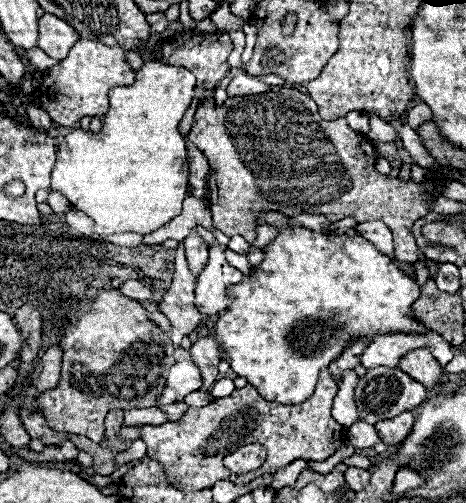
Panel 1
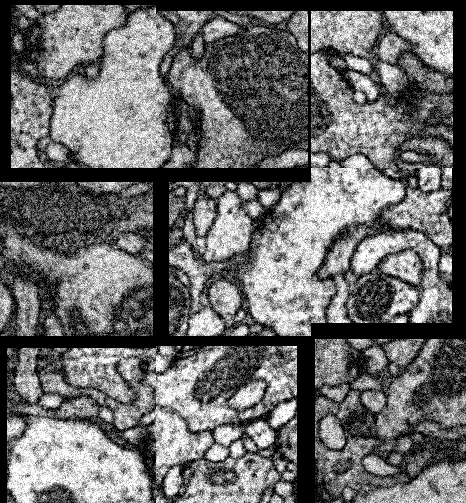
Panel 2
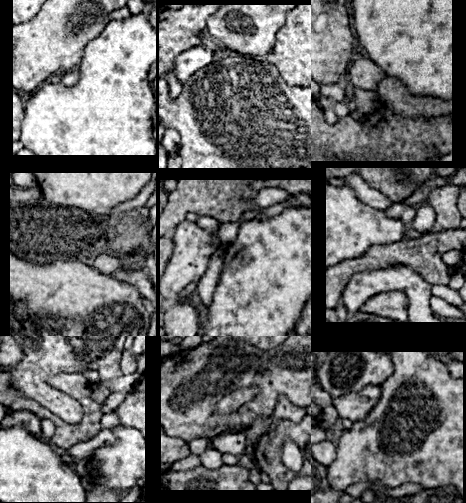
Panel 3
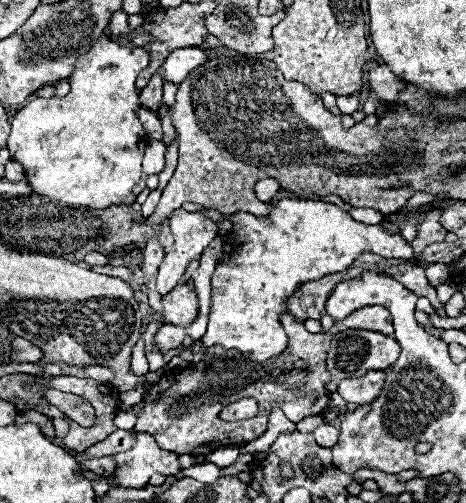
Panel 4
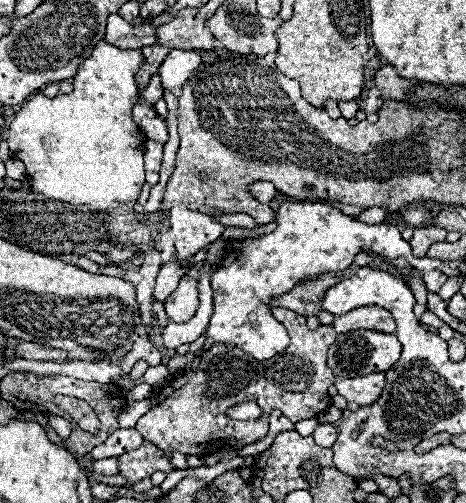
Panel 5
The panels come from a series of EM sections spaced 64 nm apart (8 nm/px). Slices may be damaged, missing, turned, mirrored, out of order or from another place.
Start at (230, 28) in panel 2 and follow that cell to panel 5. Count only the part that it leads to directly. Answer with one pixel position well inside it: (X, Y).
(175, 72)

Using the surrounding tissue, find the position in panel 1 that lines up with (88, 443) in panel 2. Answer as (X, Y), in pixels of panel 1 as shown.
(68, 488)

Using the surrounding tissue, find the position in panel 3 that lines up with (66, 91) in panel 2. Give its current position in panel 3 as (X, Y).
(40, 99)

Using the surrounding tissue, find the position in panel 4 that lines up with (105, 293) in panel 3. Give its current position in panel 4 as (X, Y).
(96, 288)

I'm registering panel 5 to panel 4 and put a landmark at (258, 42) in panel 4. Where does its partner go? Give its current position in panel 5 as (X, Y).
(258, 42)

